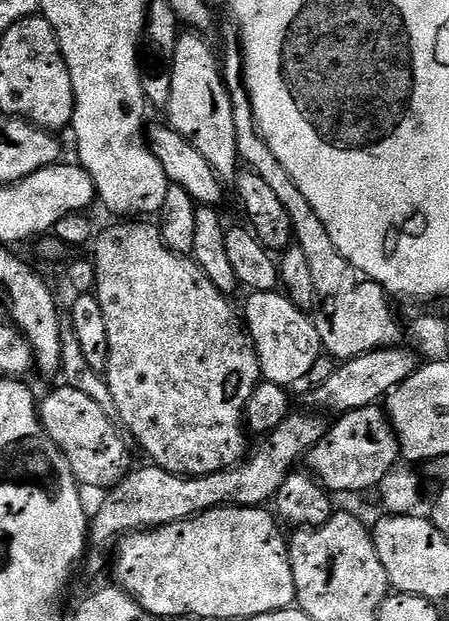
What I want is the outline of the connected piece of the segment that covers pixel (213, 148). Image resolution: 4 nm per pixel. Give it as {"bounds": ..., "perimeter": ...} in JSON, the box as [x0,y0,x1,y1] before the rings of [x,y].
{"bounds":[164,30,240,180],"perimeter":[[[187,30],[179,34],[172,71],[172,97],[164,108],[170,114],[169,126],[180,137],[184,137],[212,165],[219,179],[233,180],[240,171],[240,160],[236,149],[236,121],[232,121],[232,101],[222,79],[219,56],[206,44],[205,34]]]}

